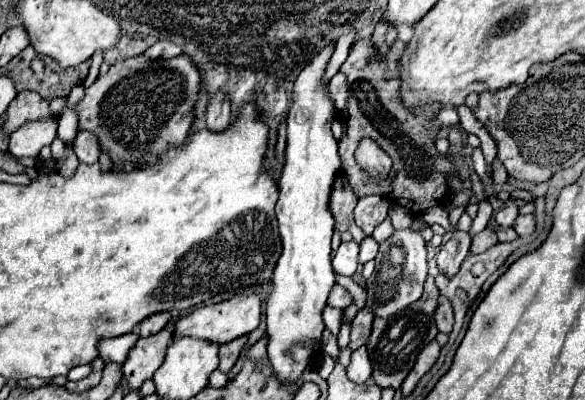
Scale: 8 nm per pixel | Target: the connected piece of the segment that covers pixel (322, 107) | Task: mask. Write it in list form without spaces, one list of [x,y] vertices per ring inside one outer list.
[[[334,43],[332,47],[324,47],[324,51],[320,51],[320,55],[316,55],[316,59],[312,59],[312,63],[296,77],[294,97],[286,121],[286,153],[278,181],[280,197],[276,203],[282,255],[274,269],[272,293],[266,299],[266,333],[270,337],[268,359],[274,373],[286,383],[294,383],[310,365],[324,331],[322,309],[326,307],[328,293],[336,283],[330,265],[334,217],[328,211],[328,195],[332,193],[332,183],[340,173],[340,157],[338,143],[330,131],[334,101],[328,93],[328,85],[324,83],[324,71],[332,53]]]

